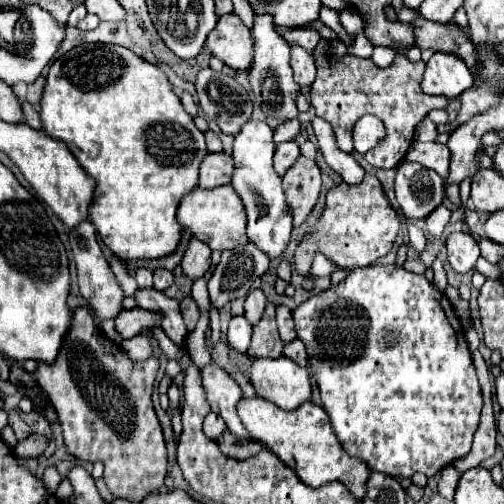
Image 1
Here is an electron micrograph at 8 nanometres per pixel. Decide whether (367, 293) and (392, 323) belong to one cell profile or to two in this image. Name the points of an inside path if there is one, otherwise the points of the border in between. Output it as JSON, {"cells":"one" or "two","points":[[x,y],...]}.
{"cells":"one","points":[[378,308]]}

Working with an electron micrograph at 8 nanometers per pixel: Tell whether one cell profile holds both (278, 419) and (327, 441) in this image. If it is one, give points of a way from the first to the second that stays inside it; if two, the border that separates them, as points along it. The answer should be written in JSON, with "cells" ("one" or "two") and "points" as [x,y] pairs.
{"cells":"one","points":[[306,435]]}

